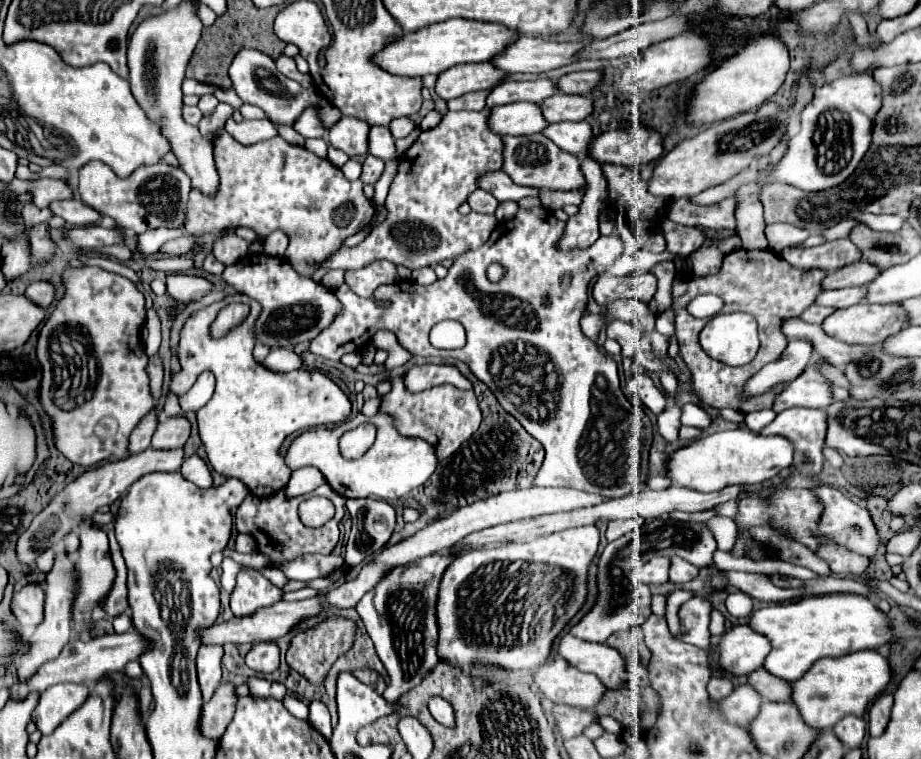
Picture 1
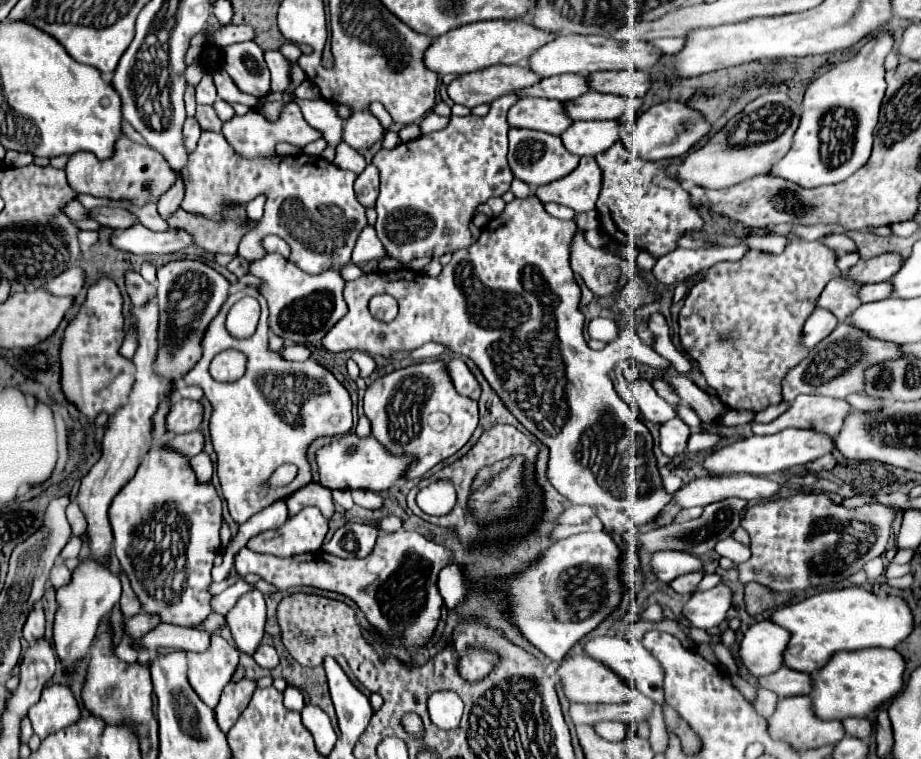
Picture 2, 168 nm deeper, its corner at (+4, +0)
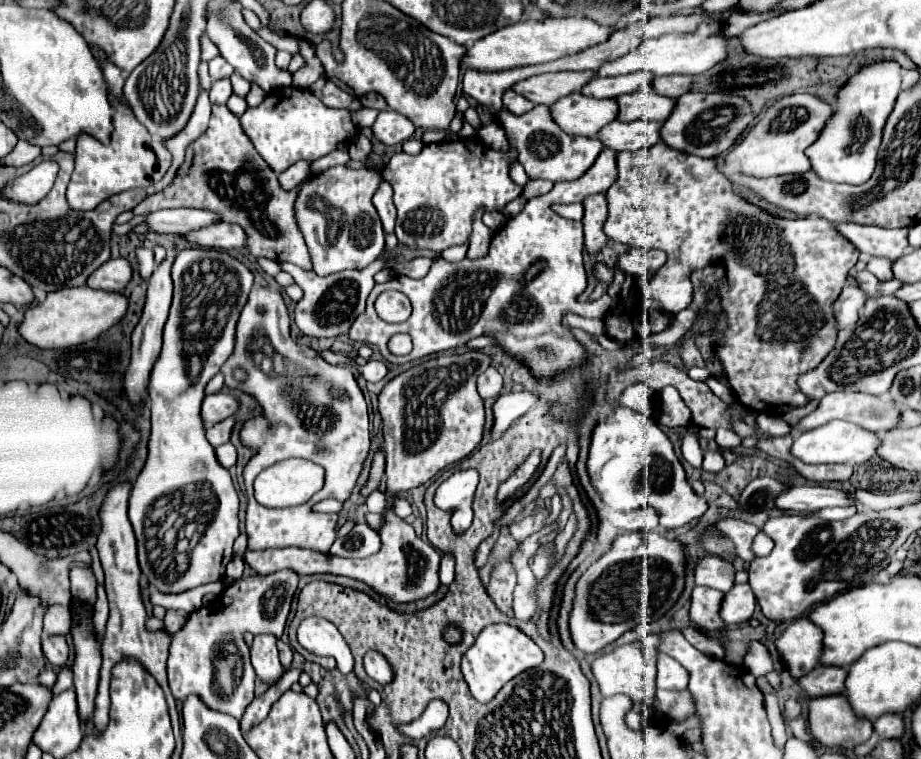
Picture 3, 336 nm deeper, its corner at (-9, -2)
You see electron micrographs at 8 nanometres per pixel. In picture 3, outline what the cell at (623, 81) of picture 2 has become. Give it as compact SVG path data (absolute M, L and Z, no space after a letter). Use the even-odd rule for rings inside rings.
M670 75L670 77L654 77L652 79L652 91L664 97L678 99L680 95L690 91L692 77L688 75Z

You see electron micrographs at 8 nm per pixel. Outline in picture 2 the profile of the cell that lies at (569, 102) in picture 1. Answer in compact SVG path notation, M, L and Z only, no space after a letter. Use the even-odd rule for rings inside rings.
M589 91L567 103L567 115L575 121L579 119L619 119L623 115L631 115L635 105L635 115L641 107L641 99L627 99L611 93Z

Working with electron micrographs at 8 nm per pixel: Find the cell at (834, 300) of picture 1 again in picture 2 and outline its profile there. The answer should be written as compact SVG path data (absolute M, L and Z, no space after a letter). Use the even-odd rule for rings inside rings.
M873 283L873 285L865 285L861 289L861 301L869 303L869 301L881 301L881 299L889 299L891 297L891 285L885 283Z

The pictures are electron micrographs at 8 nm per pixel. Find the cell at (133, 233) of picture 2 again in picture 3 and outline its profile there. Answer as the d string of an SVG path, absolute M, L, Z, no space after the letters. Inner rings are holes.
M212 223L198 231L190 231L182 237L192 247L210 247L210 249L234 249L246 243L244 231L232 223Z

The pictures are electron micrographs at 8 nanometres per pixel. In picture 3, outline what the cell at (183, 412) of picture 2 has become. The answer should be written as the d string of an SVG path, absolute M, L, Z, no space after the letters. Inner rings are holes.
M214 393L214 395L206 395L202 401L202 421L204 427L210 427L214 423L224 421L226 417L232 417L238 409L238 401L234 397L230 397L228 393Z

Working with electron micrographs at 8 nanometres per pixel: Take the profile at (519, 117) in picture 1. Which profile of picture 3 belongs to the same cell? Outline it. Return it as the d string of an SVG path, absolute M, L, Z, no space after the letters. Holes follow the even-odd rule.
M572 93L572 97L562 97L550 105L554 123L574 137L596 137L606 123L616 119L616 109L614 99L594 99L580 93Z

